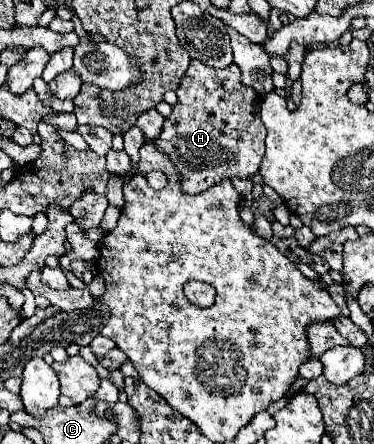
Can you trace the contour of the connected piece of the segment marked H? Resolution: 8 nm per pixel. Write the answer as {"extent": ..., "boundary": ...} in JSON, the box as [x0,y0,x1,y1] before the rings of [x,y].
{"extent":[157,60,267,194],"boundary":[[[192,60],[177,88],[177,98],[157,138],[157,146],[179,166],[183,192],[199,194],[223,178],[247,178],[259,170],[267,134],[259,116],[263,96],[251,86],[243,86],[235,64],[219,70],[201,60]]]}

